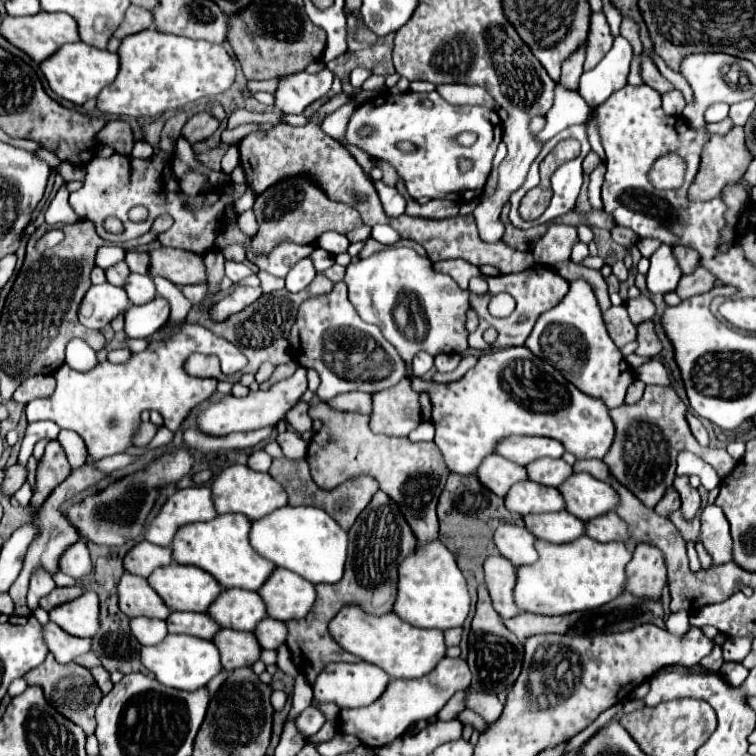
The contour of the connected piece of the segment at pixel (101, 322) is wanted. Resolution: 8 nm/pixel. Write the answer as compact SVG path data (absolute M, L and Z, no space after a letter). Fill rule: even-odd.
M111 283L91 285L79 307L79 321L89 329L103 329L117 315L125 315L131 301L123 287Z

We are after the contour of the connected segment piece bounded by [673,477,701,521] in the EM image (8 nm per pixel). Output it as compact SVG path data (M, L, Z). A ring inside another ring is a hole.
M675 477L673 487L679 491L681 495L681 513L685 517L685 521L693 521L695 513L701 509L701 495L697 493L697 489L693 489L689 485L687 477Z

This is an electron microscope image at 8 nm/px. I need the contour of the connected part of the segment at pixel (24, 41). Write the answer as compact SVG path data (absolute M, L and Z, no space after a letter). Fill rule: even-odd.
M41 11L41 13L31 15L31 17L5 17L3 25L1 25L1 33L3 33L3 37L7 37L15 47L25 51L37 63L51 57L63 45L79 41L77 23L71 15L65 15L65 13L45 13L45 11Z

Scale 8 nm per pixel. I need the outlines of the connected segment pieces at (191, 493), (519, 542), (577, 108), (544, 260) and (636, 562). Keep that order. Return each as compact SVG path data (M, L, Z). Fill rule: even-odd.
M209 485L187 487L167 499L161 513L147 529L145 539L155 545L169 547L177 529L197 521L211 521L213 517L217 517L217 511L213 505L211 487Z
M511 523L499 525L499 529L495 531L495 545L499 553L507 557L515 567L533 565L539 559L535 541L537 537L529 533L527 527L519 527Z
M557 85L555 103L553 103L551 111L545 115L547 125L539 133L539 141L545 143L553 135L557 135L557 131L563 131L563 129L577 125L577 123L585 123L589 111L591 111L591 107L585 103L585 99L579 93L565 91L565 87Z
M565 223L549 225L547 233L535 243L535 249L533 249L535 263L553 267L559 261L569 261L573 245L577 241L579 241L577 227L565 225Z
M637 543L633 559L627 565L627 575L627 591L641 593L641 597L661 597L661 589L667 581L667 567L661 549L649 543Z

